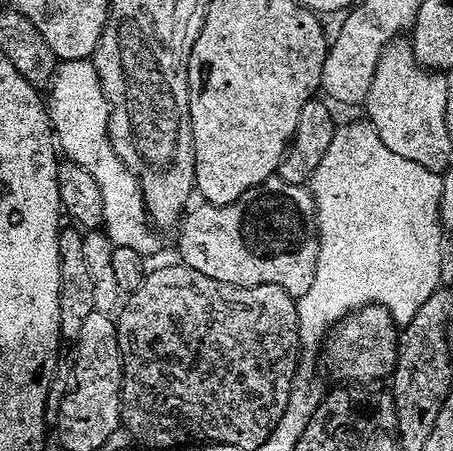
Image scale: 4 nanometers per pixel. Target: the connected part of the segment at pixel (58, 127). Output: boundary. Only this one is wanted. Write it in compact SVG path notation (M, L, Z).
M92 59L60 61L49 90L47 107L55 143L68 159L83 166L83 170L95 178L99 194L103 194L105 235L114 248L131 246L131 250L139 250L143 254L155 251L158 233L151 227L137 175L127 170L109 141L109 103Z

